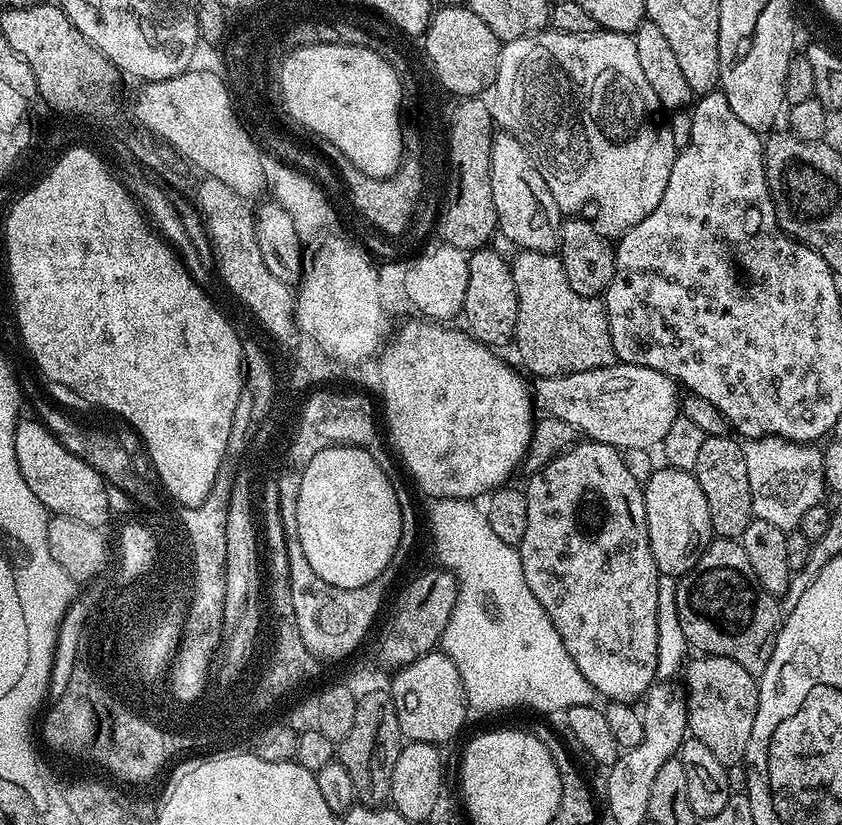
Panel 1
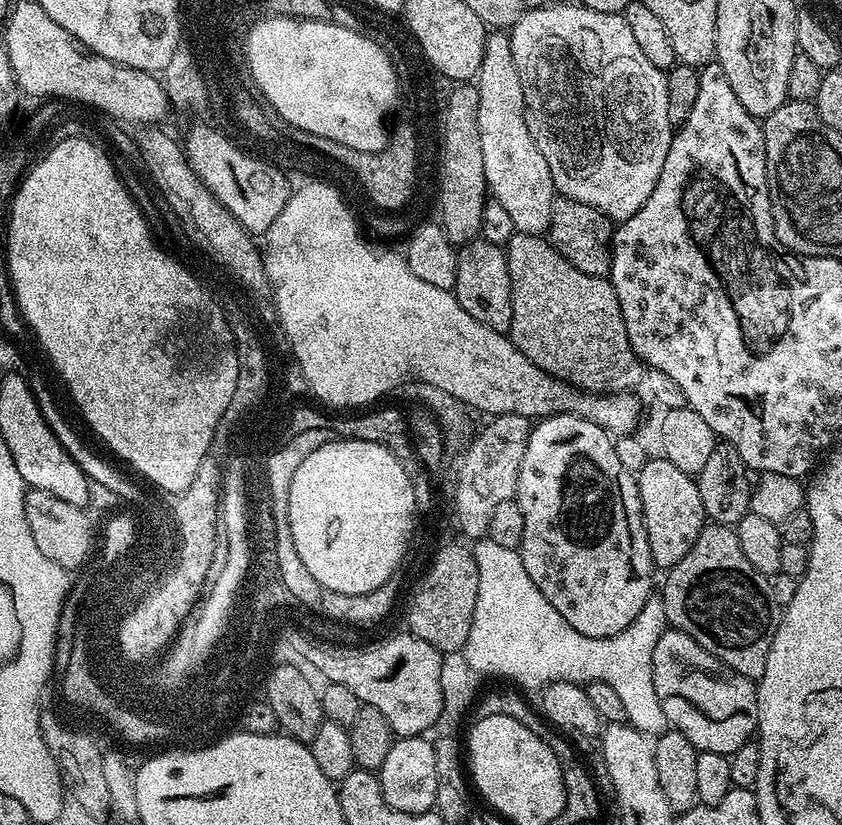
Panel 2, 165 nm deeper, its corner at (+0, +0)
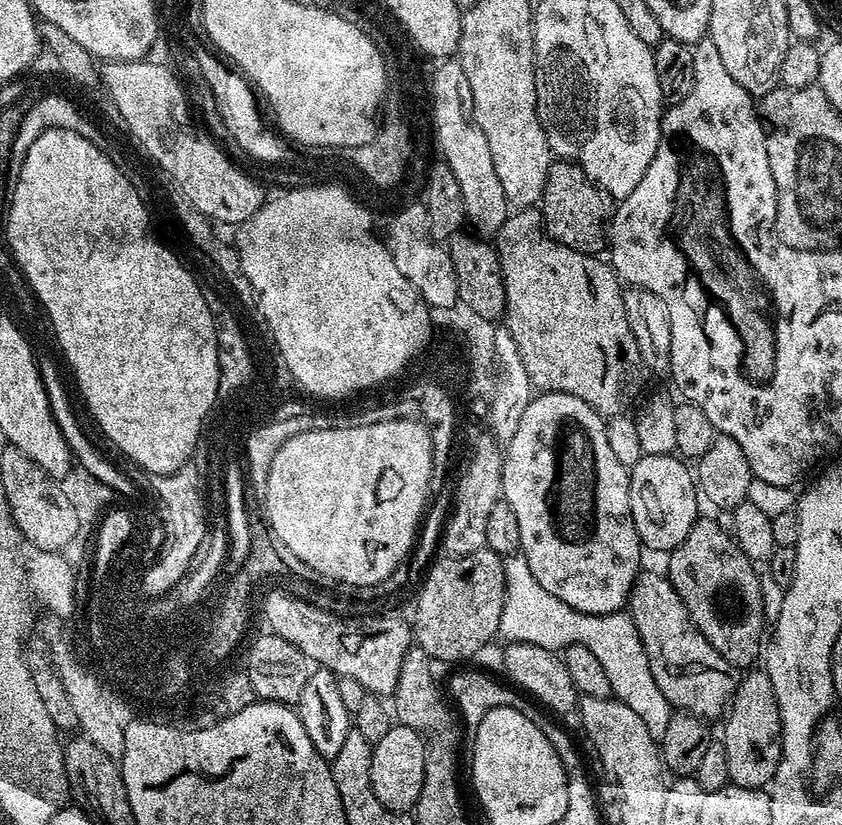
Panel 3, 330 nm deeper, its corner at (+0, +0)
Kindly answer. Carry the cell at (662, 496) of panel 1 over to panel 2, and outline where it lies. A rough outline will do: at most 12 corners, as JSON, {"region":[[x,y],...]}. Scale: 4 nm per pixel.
{"region":[[650,458],[636,476],[652,563],[673,568],[706,527],[700,485]]}

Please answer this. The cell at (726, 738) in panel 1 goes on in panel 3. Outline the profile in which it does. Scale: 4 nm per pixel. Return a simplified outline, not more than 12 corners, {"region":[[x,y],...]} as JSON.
{"region":[[667,575],[626,608],[658,690],[709,722],[738,669],[706,642]]}

